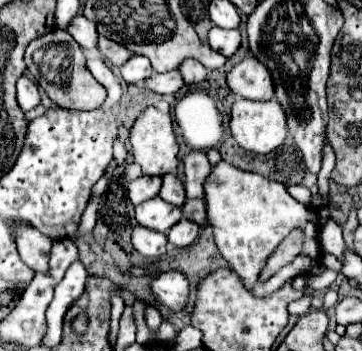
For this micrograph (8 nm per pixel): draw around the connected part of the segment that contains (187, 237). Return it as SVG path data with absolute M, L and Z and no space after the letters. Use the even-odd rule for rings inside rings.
M181 219L169 233L167 239L169 243L173 243L175 247L189 247L199 235L199 225L189 221L189 219Z

